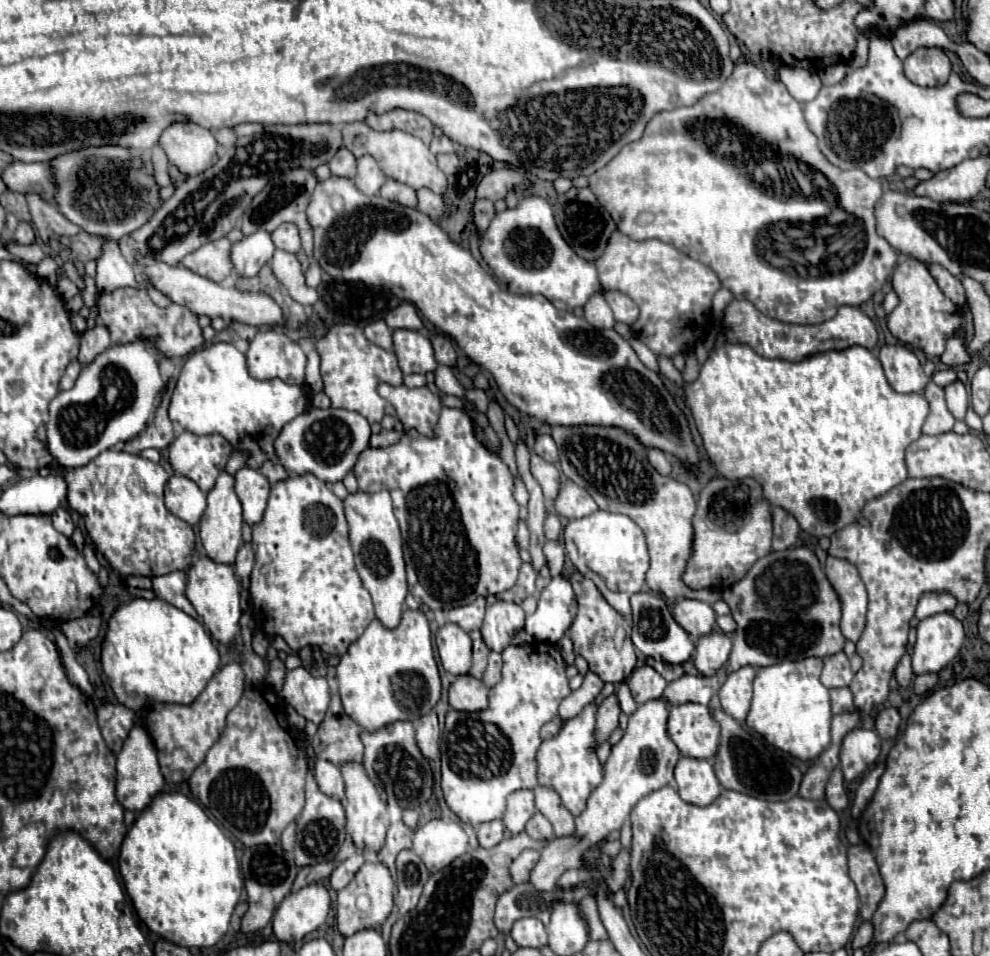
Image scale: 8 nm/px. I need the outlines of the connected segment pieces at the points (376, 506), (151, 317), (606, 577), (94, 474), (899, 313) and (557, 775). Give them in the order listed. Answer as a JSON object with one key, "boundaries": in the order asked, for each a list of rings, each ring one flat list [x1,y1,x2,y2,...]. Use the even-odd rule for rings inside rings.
{"boundaries":[[[387,491,377,493,349,493,345,499,345,515,349,523,349,541,355,553,355,565,363,585,369,589,375,605,375,615,385,627,397,627,399,615,405,607,407,579,405,579,405,561,401,549,401,531,393,515,391,495]],[[121,287,97,299,99,305,99,319,97,325,105,325,111,331,111,341,115,343,131,343,139,331,147,331,147,335,155,335,159,339,159,349,167,357,187,355,193,349,203,345,201,327,197,325,197,315,191,313,187,307,171,303,169,307,157,307,145,287]],[[599,509,587,517,571,519,565,525,563,535,565,535,565,551,575,569,597,585,605,601,615,611,619,611,625,619,629,619,631,617,629,599,643,589,645,571,649,567,649,555,643,531,639,531,639,527,635,527,635,523,627,515]],[[103,451,87,467,75,471,57,467,57,471,67,479,71,509,85,517,89,537,115,573,157,577,187,567,187,555,195,549,195,535,189,523,165,509,163,487,169,475,159,463,125,451]],[[911,257,905,263,897,265,891,283,893,283,893,291,899,297,899,305,887,317,887,327,891,335,903,341,905,345,921,349,929,357,941,357,947,339,957,335,961,327,965,327,965,317,961,309,949,297,943,295,943,291,937,287,935,279,931,277,927,265]],[[589,703,587,707,583,707,583,711,577,717,565,721,565,725,561,727,561,731,555,737,541,743,539,755,537,755,539,783,553,787,561,795,563,805,571,811,571,815,579,815,583,811,587,797,601,783,601,777,603,777,603,767,593,751,593,747,595,747,595,737,593,737,595,713,597,713,595,703]]]}

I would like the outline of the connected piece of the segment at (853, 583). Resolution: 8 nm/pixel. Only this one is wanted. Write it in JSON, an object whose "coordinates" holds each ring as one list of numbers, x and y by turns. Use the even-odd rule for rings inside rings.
{"coordinates":[[827,557,825,573,833,589,837,591,843,607,843,617,841,617,841,631,845,639,857,643,861,633,865,631,865,613,867,613,867,591,863,581,859,579,857,569,837,557]]}

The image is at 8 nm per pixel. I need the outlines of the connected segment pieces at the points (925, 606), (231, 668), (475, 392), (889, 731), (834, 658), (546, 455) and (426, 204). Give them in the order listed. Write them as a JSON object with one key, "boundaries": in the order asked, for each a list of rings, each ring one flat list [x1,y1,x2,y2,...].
{"boundaries":[[[923,595,923,599,919,599,915,617,921,621,921,619,927,619,937,613,953,611,955,605,957,603,955,603,955,599,951,599,951,595]],[[233,661,225,667,221,667,221,671,217,671,213,675,213,679,207,683,205,691,195,699,195,703,191,703,191,705,157,703,157,705,147,707,143,725,155,741,159,765,161,765,161,771,163,771,167,783,187,781,191,777,191,771,199,763,203,763,209,747,215,743,215,739,221,735,221,731,225,727,227,713,241,699,243,689,245,689,245,673,241,667,241,661]],[[467,387,465,389,465,401,467,403,471,403,477,411,481,411,481,413,485,413,487,411,487,407,489,407,489,399,487,399,487,393,483,391,483,389,479,389,479,387]],[[883,709,877,719,875,719,875,729,879,733,881,739,893,739,899,733,899,725,901,725,901,717,897,713,897,709]],[[843,651,841,653,835,653,835,655,831,655,831,657,825,659,823,673,821,673,821,683,827,689,849,687,851,679,853,679,853,671,851,671,849,659,847,659,847,655]],[[537,435,535,439,535,447,533,447,535,453,539,453,543,459,547,459,549,463,557,463,557,445,553,441,551,435]],[[419,189,417,197,419,197,419,205,417,205,419,211,423,211,425,215,429,215,435,221,445,217,445,203,443,203,441,195,435,195,433,191,427,191,427,189]]]}

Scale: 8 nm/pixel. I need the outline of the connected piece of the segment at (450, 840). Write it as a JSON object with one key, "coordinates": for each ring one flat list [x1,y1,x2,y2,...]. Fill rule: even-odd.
{"coordinates":[[431,819,423,827,419,827,413,835,413,851,421,857,429,873,437,873,443,867,447,867,453,859,463,855,467,851,467,835,461,829,459,823,455,821,441,821,441,819]]}

